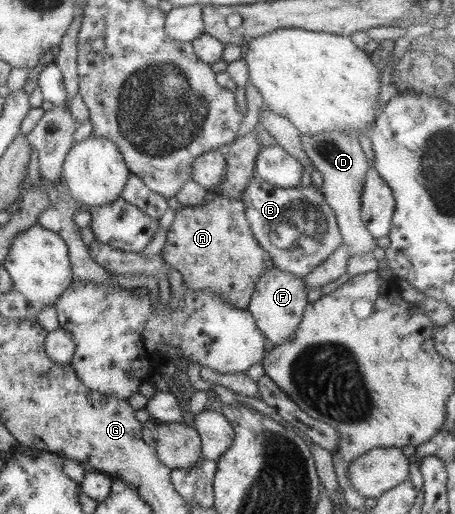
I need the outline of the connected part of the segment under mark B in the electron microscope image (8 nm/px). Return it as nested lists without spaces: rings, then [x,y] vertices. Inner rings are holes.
[[[255,176],[240,200],[244,203],[253,237],[271,255],[278,269],[295,276],[307,276],[343,243],[335,214],[313,185],[285,189]]]

